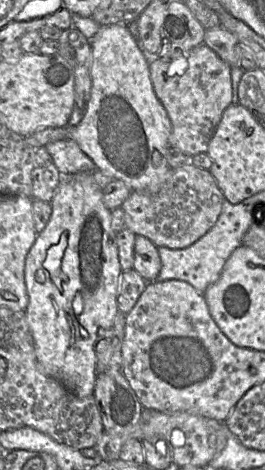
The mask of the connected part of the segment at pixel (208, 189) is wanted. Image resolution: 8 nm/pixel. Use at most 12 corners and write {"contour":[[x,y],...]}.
{"contour":[[188,162],[158,192],[132,191],[125,227],[182,249],[214,226],[224,198]]}

